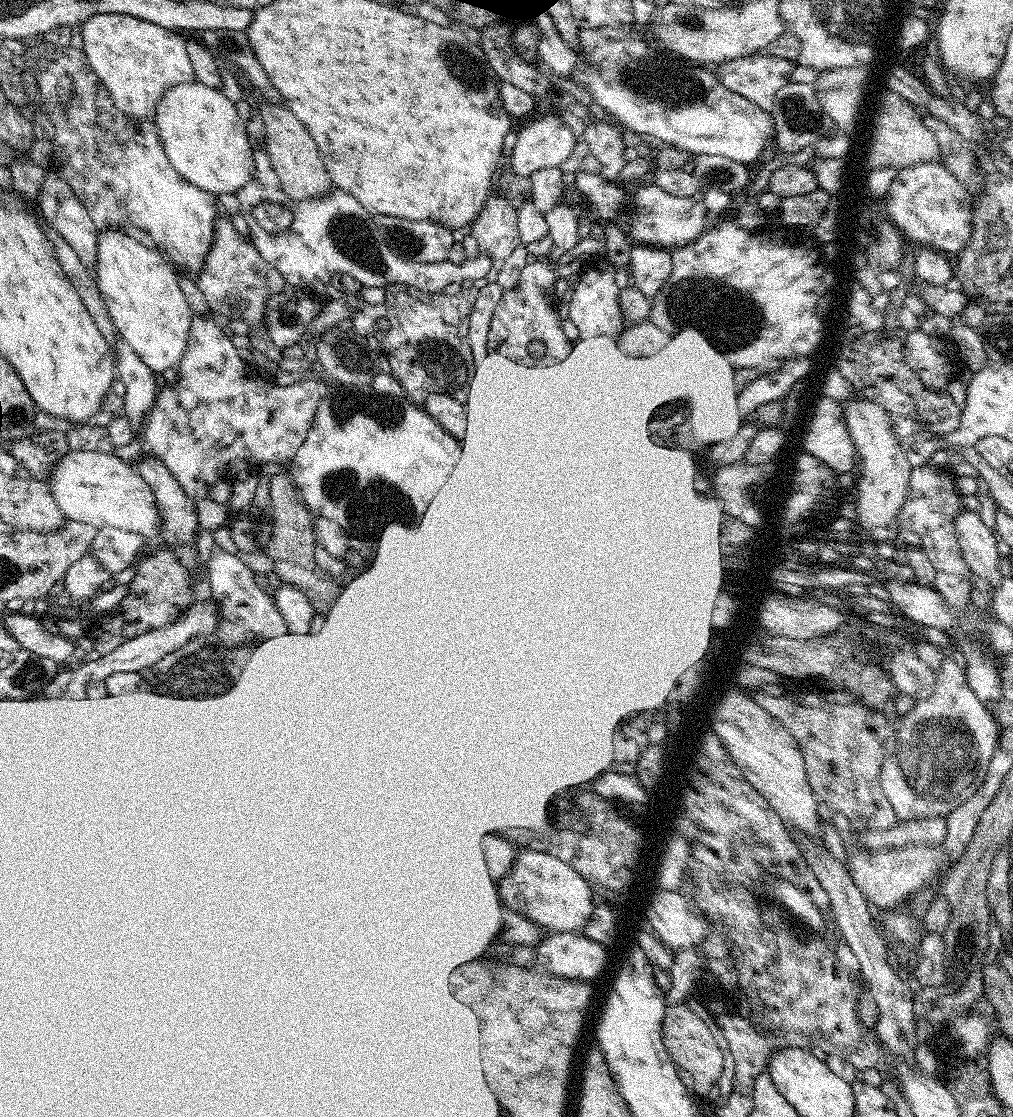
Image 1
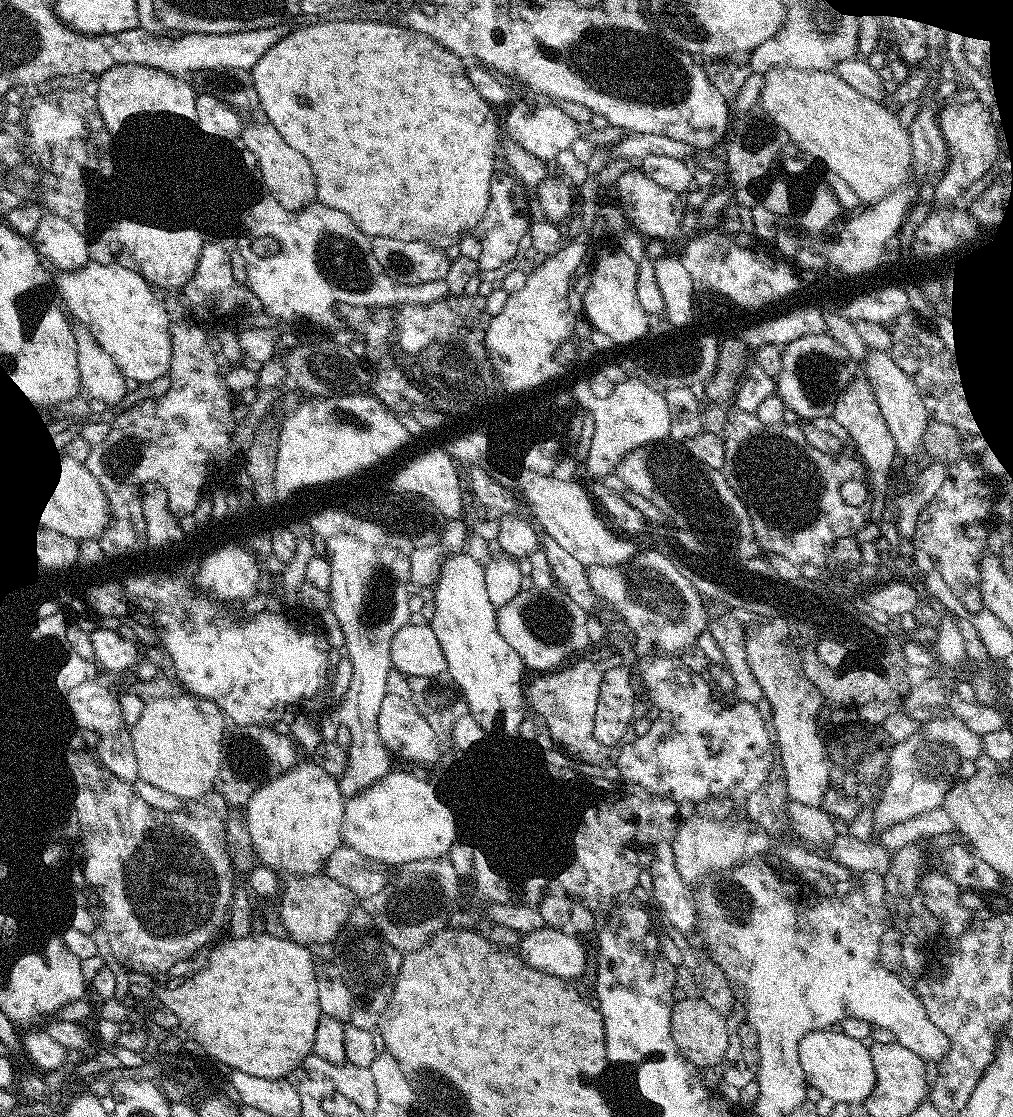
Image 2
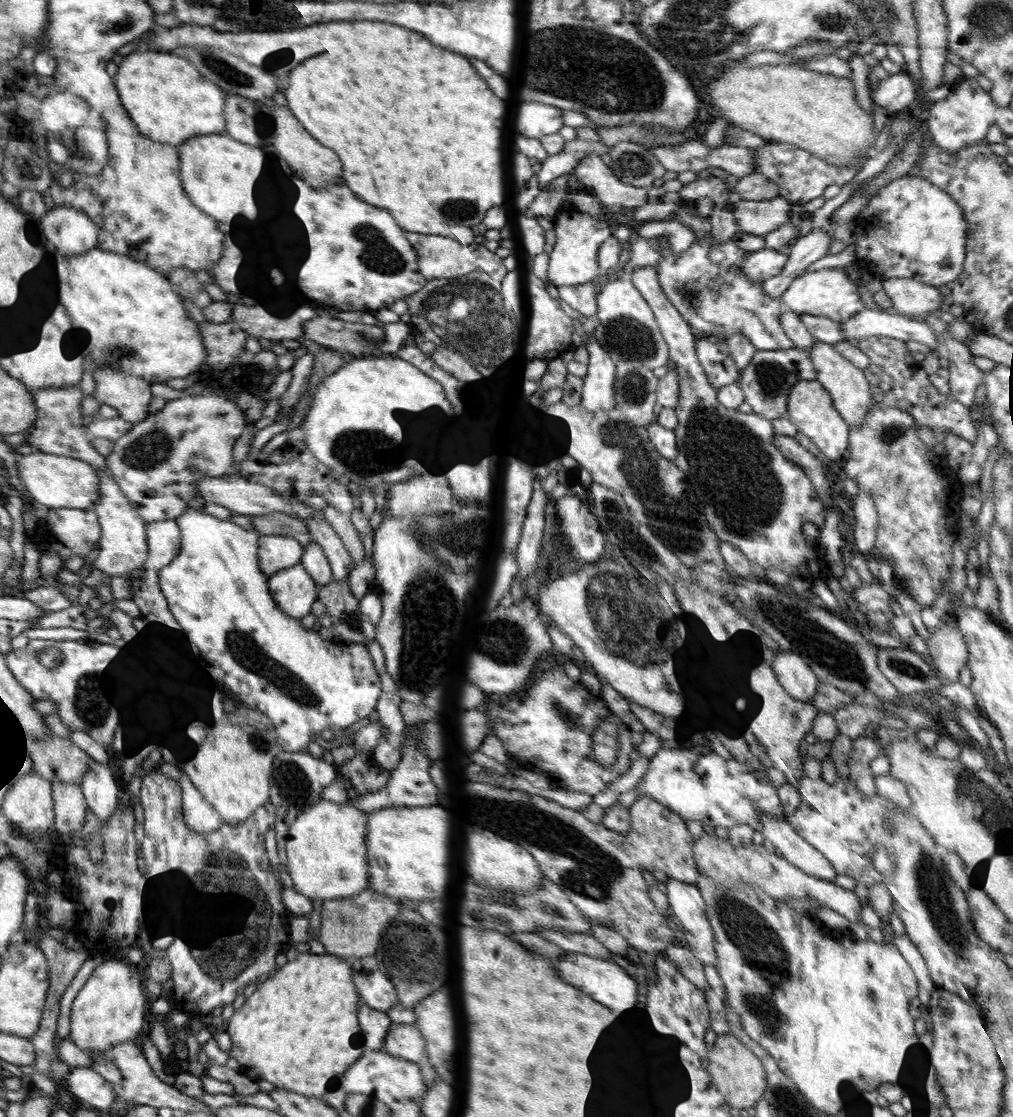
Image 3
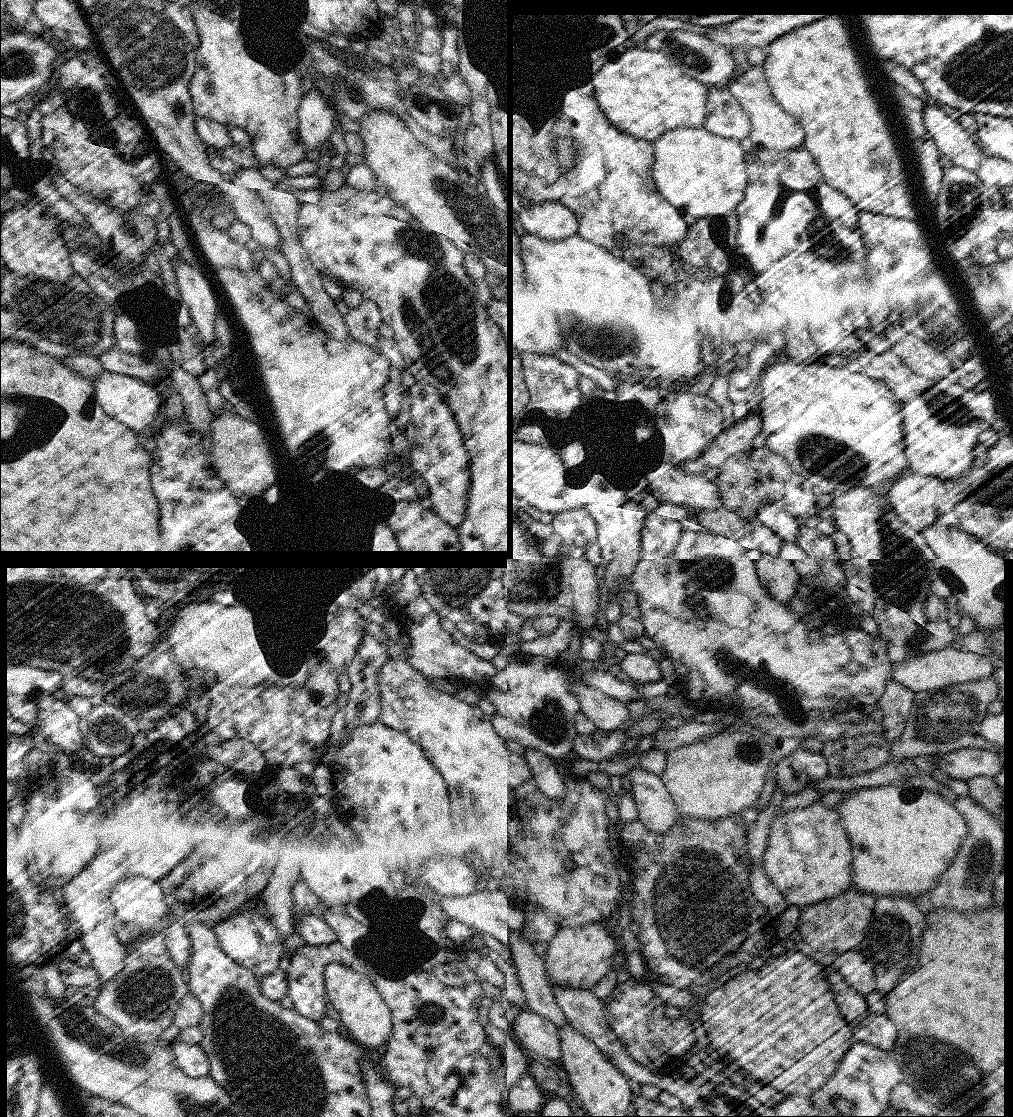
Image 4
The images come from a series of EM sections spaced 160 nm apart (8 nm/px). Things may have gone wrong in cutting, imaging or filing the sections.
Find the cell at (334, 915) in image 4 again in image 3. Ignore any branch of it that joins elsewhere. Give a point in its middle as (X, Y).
(852, 397)

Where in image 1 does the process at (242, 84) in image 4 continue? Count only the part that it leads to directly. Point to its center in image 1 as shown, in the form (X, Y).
(766, 751)

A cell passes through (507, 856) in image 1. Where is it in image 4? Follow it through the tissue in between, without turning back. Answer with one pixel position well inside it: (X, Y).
(905, 839)

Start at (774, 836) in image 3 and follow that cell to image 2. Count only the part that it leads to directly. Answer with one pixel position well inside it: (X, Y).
(813, 824)

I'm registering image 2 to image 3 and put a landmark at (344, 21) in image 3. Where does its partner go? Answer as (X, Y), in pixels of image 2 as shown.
(324, 29)

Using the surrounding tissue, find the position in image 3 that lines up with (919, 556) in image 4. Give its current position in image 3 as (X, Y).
(431, 549)

